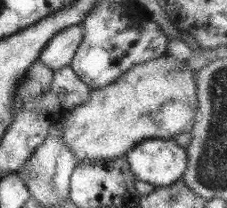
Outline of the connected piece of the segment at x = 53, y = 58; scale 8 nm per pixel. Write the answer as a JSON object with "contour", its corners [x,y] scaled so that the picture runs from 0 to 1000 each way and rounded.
{"contour":[[[317,115],[256,144],[181,231],[163,288],[233,346],[300,308],[361,188],[352,120]]]}

